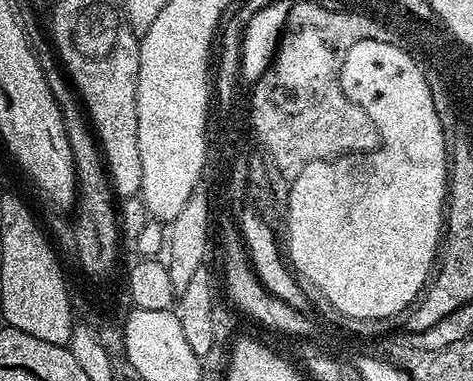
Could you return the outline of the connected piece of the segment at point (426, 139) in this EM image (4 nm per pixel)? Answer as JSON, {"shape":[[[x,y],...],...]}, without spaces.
{"shape":[[[362,40],[358,44],[354,44],[354,48],[350,48],[350,52],[346,52],[346,60],[342,64],[342,72],[340,73],[342,92],[354,104],[361,106],[361,108],[366,112],[366,116],[370,116],[370,120],[374,120],[374,124],[380,133],[380,145],[377,149],[370,150],[366,154],[346,154],[339,158],[333,158],[327,162],[306,164],[306,168],[302,168],[302,172],[298,172],[298,176],[291,179],[290,185],[288,186],[288,204],[286,211],[286,226],[288,222],[288,256],[286,252],[286,258],[290,263],[291,269],[295,271],[295,273],[299,275],[305,283],[313,282],[312,286],[315,287],[317,291],[325,293],[329,298],[332,298],[336,306],[340,306],[340,308],[347,311],[348,314],[355,314],[357,318],[365,320],[372,320],[372,318],[384,318],[384,320],[390,320],[395,314],[402,312],[402,308],[409,306],[410,303],[420,295],[420,291],[424,289],[426,283],[429,281],[430,275],[433,273],[434,263],[437,261],[438,251],[442,246],[442,231],[446,226],[446,199],[448,196],[448,180],[450,177],[449,156],[444,143],[443,124],[441,122],[440,114],[435,111],[435,98],[431,95],[431,85],[428,83],[427,76],[425,71],[422,69],[421,63],[419,61],[416,63],[415,60],[417,61],[417,59],[413,57],[407,49],[395,46],[394,43],[383,42],[382,40]]]}

